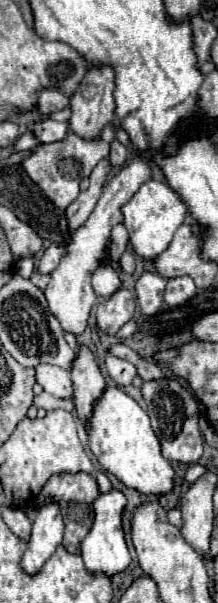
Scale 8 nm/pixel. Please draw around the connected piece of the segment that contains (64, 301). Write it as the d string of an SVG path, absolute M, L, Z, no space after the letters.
M146 151L140 157L136 157L130 165L122 167L120 173L116 173L102 189L102 195L96 203L96 209L92 211L92 215L88 217L88 221L84 223L84 227L78 227L76 233L72 233L68 249L64 259L60 261L60 265L50 273L50 281L46 285L46 299L50 305L50 311L56 315L56 319L60 321L62 329L68 333L82 333L88 325L88 315L90 309L96 303L96 293L92 291L90 279L92 273L104 263L106 255L108 255L108 243L110 243L110 231L114 225L122 223L122 213L120 207L138 191L138 187L150 179L150 159L152 153Z

